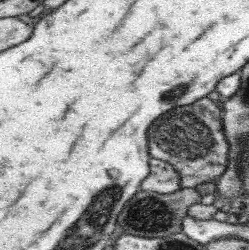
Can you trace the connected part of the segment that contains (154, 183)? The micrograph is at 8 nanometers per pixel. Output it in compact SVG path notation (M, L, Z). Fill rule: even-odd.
M150 157L149 166L149 174L142 180L140 189L161 194L169 194L180 189L179 175L171 164Z

